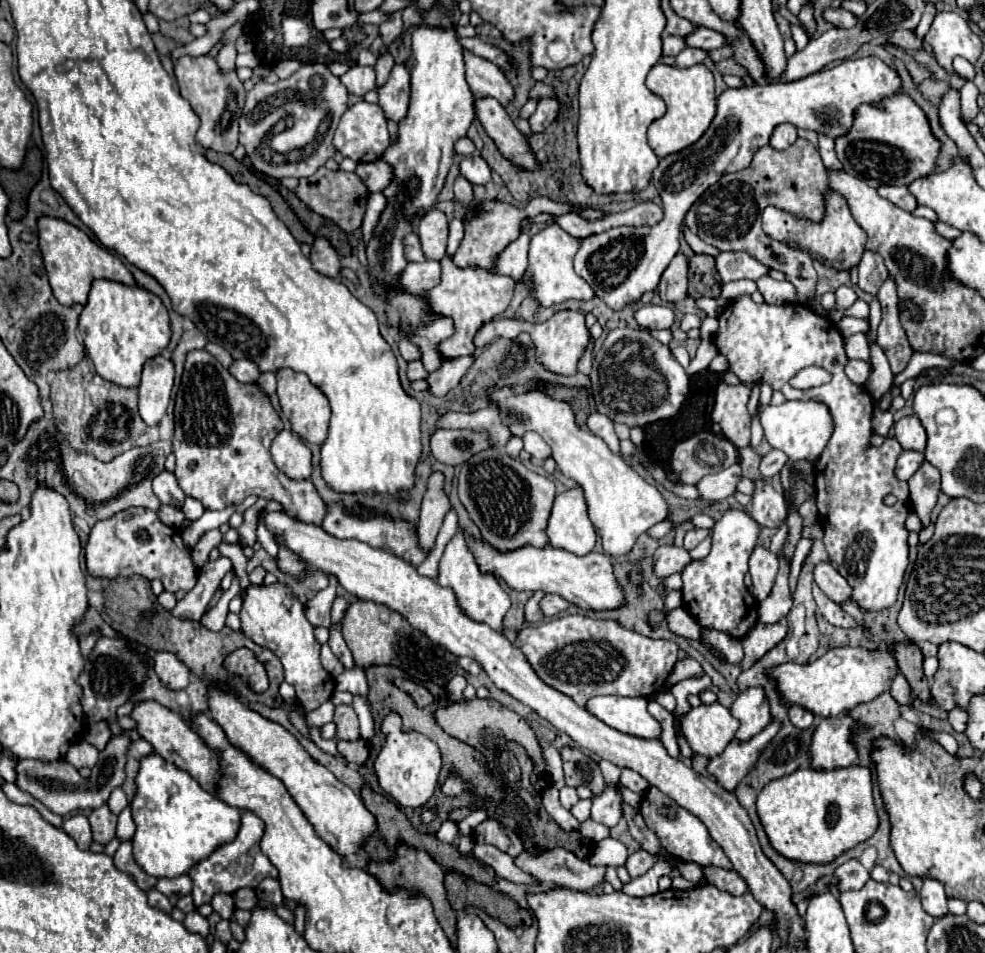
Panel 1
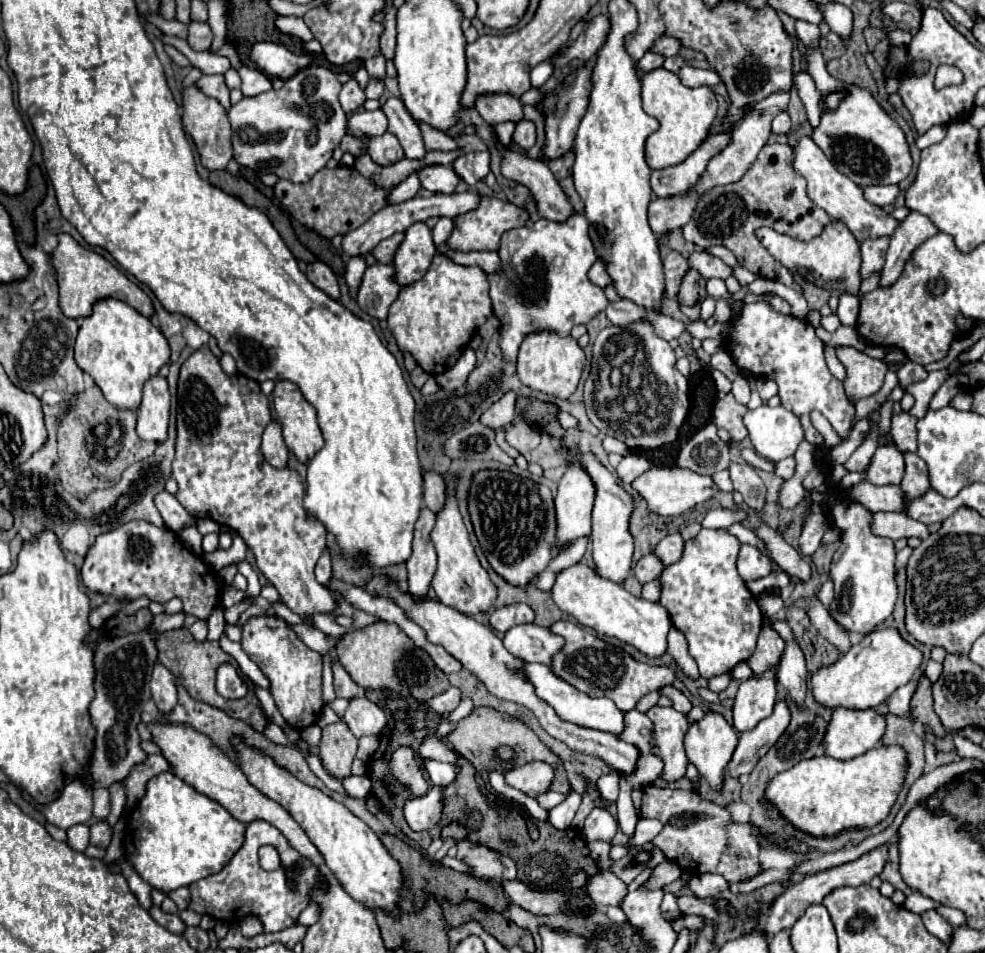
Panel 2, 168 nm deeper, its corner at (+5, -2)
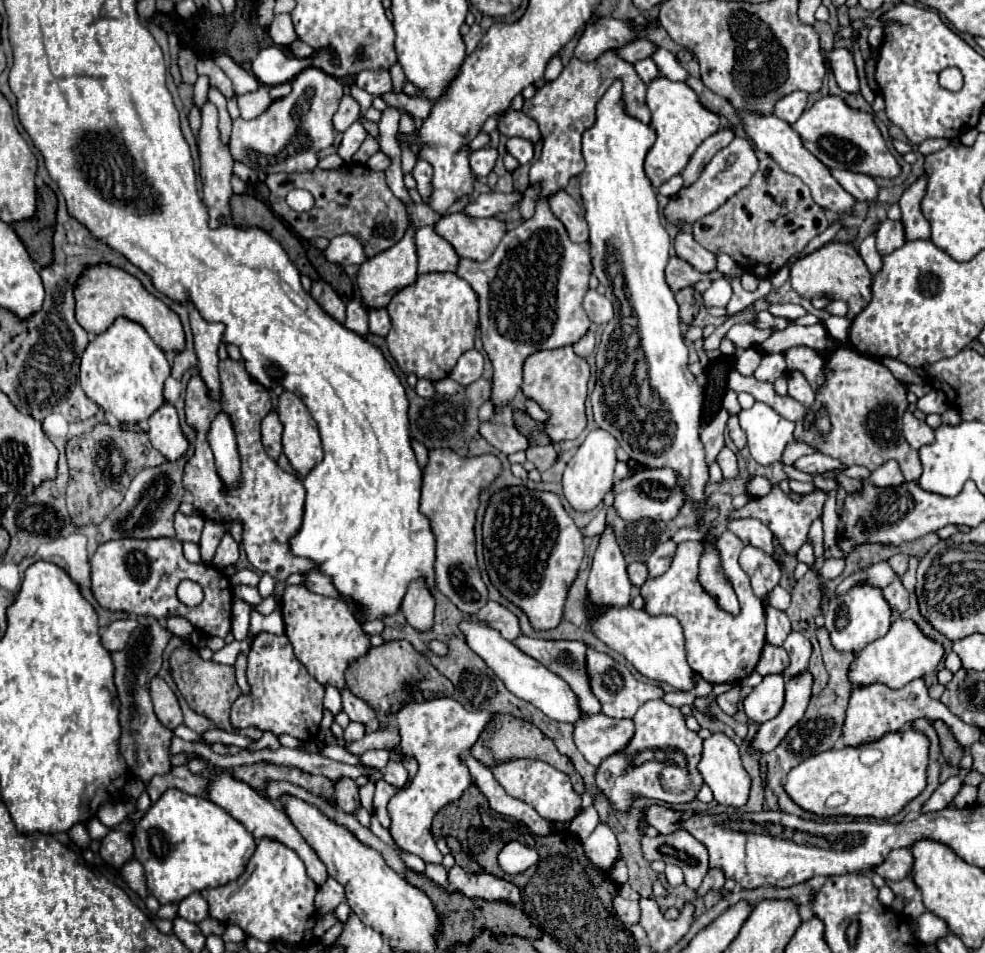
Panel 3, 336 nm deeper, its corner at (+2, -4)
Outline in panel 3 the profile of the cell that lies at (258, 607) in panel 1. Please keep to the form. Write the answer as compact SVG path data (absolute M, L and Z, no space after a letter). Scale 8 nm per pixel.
M259 633L253 639L249 657L247 657L247 681L249 681L249 697L239 697L233 707L231 707L231 725L235 729L245 729L245 727L257 727L259 731L269 731L273 735L293 735L301 741L313 741L319 735L319 723L323 717L323 695L325 687L317 683L309 671L297 661L293 655L293 647L285 635L269 635L269 633Z

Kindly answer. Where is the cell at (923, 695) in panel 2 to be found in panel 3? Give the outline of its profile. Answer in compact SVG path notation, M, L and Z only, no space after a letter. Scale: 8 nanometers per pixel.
M935 721L935 729L937 729L939 739L941 739L943 757L947 759L949 765L953 765L953 767L959 769L959 763L961 763L961 757L963 757L965 749L955 741L955 737L951 735L951 729L947 729L947 725L943 721Z

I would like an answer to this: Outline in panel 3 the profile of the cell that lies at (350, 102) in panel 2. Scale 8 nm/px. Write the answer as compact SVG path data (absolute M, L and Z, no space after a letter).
M351 95L343 97L337 113L333 115L333 127L335 127L335 131L343 133L353 121L357 121L357 117L359 117L359 105L357 105L357 101Z

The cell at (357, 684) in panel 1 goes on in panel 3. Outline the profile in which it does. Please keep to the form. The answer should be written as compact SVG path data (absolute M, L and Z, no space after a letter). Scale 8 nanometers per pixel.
M349 723L349 727L345 729L345 743L359 741L363 735L365 735L365 727L361 723Z

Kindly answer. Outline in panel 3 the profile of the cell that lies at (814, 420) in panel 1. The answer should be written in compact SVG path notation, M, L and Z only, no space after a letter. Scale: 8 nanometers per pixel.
M755 403L751 409L741 411L739 423L747 435L747 447L751 457L761 465L771 465L779 461L785 445L795 441L795 423L781 417L765 403Z

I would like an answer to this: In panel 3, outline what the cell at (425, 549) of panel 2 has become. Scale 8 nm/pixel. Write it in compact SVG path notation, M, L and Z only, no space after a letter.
M417 579L409 585L407 595L403 599L403 613L407 623L417 631L429 631L433 627L433 609L435 599L431 591L425 587L423 579Z

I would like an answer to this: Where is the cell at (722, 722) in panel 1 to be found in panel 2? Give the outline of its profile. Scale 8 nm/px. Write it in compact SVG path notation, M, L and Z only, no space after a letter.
M708 711L700 721L692 721L690 729L684 737L684 745L686 745L686 753L688 753L688 761L696 765L698 773L714 787L720 789L722 779L724 779L724 767L730 761L734 749L738 743L738 733L734 731L734 727L718 713L718 711Z

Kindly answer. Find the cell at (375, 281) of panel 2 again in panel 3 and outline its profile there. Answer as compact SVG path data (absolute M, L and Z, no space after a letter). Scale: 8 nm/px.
M373 309L369 311L369 331L373 335L379 335L379 337L385 337L391 329L391 319L387 315L385 309Z

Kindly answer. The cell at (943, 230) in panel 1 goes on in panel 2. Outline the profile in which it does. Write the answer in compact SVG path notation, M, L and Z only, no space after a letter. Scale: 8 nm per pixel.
M910 213L902 225L894 231L890 239L890 247L886 253L886 265L880 273L880 287L894 285L904 271L904 261L912 257L912 253L928 241L928 237L934 237L938 233L938 227L922 213Z

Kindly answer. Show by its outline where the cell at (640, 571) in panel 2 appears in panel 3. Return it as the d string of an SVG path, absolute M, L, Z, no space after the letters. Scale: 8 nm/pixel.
M629 563L627 565L627 575L629 575L629 579L631 579L633 585L641 587L645 583L645 579L647 579L647 567L645 567L645 563Z

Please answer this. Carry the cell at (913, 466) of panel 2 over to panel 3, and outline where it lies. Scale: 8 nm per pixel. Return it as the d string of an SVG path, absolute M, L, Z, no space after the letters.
M839 347L825 363L825 381L823 387L815 393L815 403L811 405L813 415L819 415L821 409L827 411L831 421L829 433L819 433L815 421L811 427L805 427L807 409L799 401L789 395L777 395L773 383L757 381L755 377L743 377L737 371L729 375L729 389L741 393L747 391L755 397L755 401L763 401L781 413L785 419L791 419L795 427L795 441L803 441L815 447L819 453L835 457L849 465L865 465L867 469L875 469L877 465L895 459L907 481L917 481L921 475L921 461L917 451L903 439L903 413L909 407L907 389L899 379L891 375L891 371L874 357L857 353L855 349Z

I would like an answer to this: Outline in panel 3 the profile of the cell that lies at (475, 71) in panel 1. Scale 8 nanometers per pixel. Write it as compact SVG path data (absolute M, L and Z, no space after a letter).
M513 109L505 111L505 115L501 117L499 131L505 137L523 137L531 143L537 143L541 139L537 123L531 117L527 117L523 111L513 111Z

